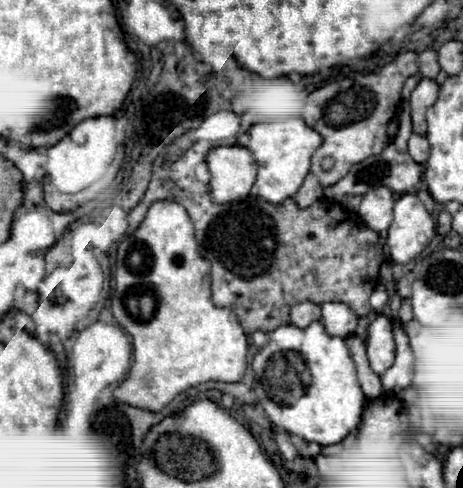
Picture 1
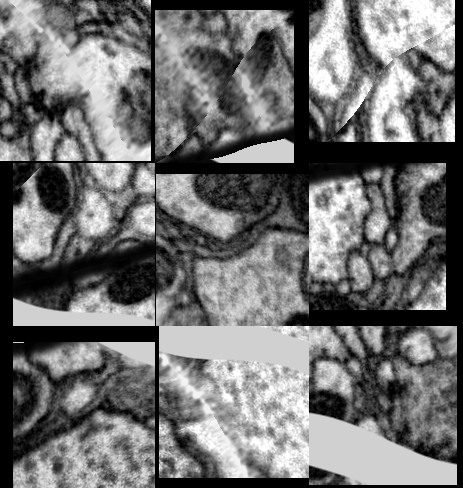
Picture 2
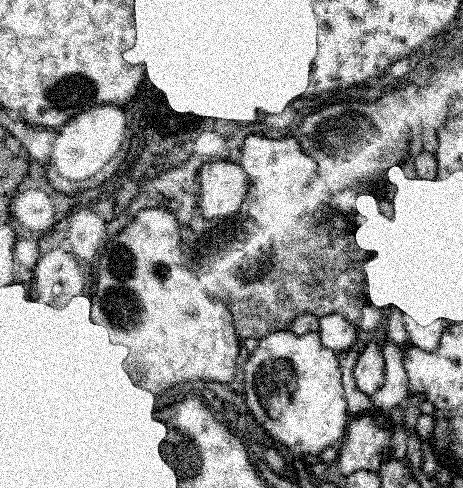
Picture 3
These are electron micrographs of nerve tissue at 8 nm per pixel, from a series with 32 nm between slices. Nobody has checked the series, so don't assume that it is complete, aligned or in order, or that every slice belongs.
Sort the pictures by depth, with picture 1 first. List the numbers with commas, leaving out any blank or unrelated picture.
1, 2, 3

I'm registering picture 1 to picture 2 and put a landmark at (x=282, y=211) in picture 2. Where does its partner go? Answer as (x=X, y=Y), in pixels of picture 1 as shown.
(x=142, y=422)

